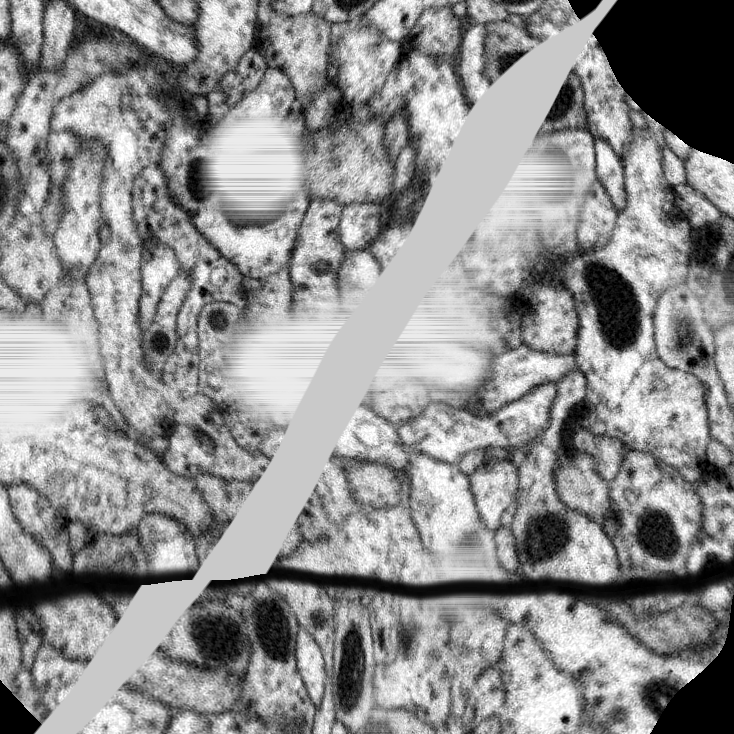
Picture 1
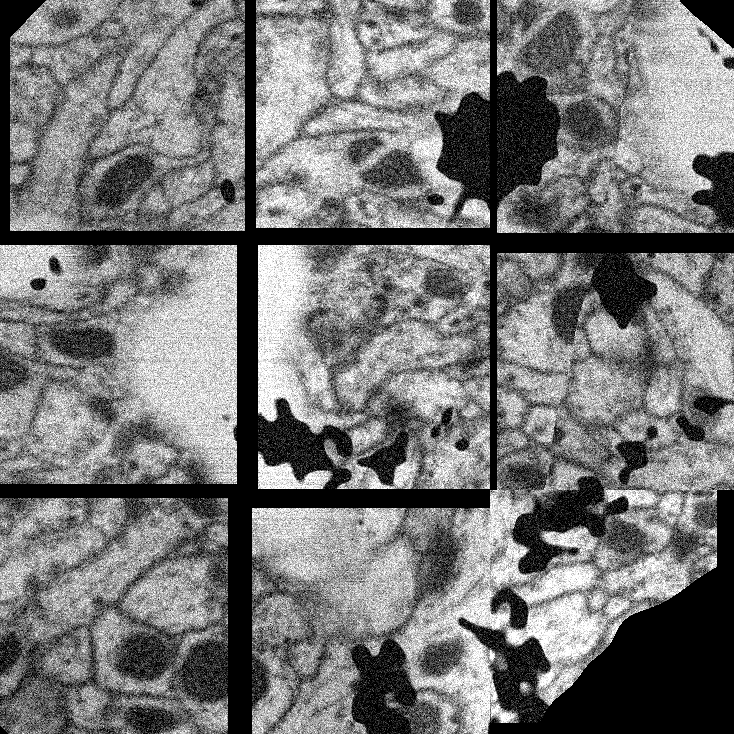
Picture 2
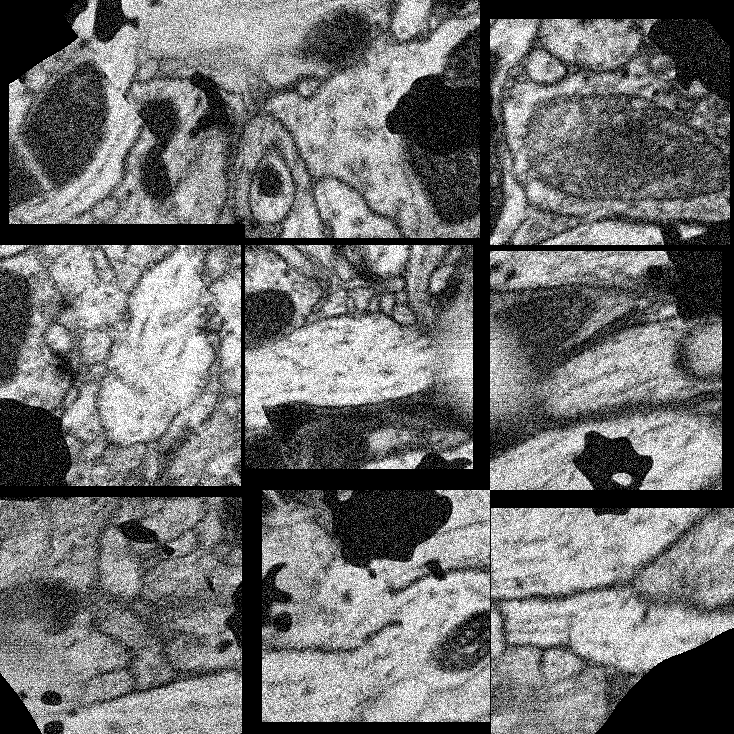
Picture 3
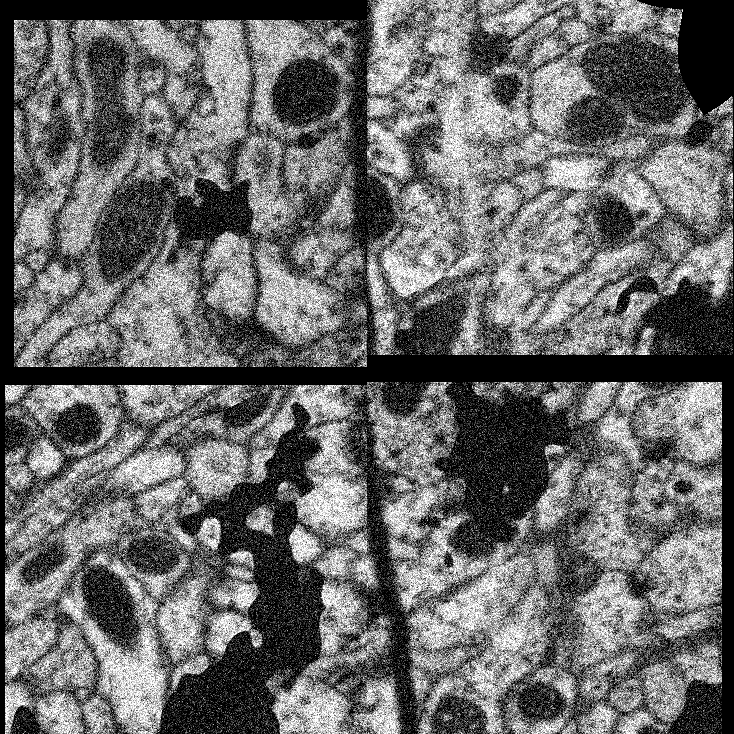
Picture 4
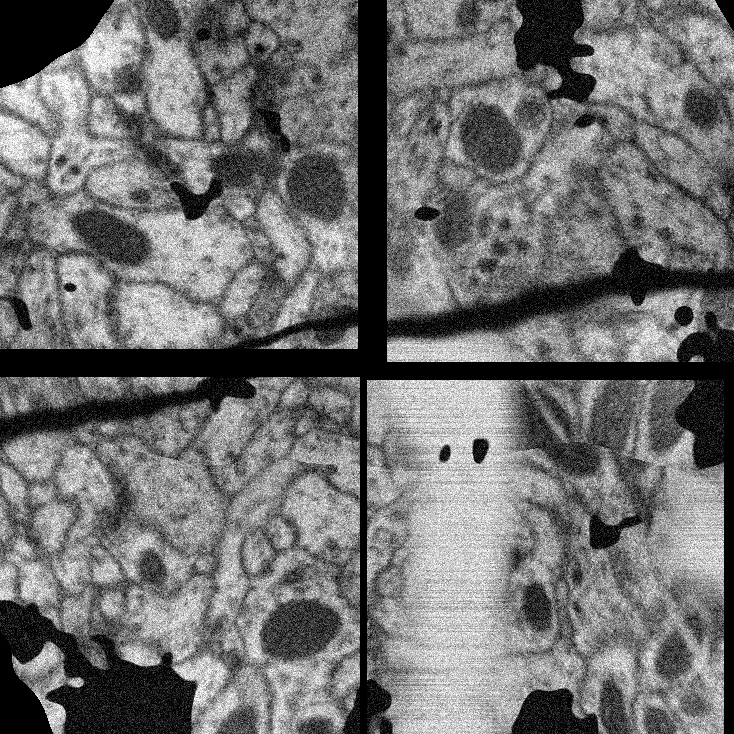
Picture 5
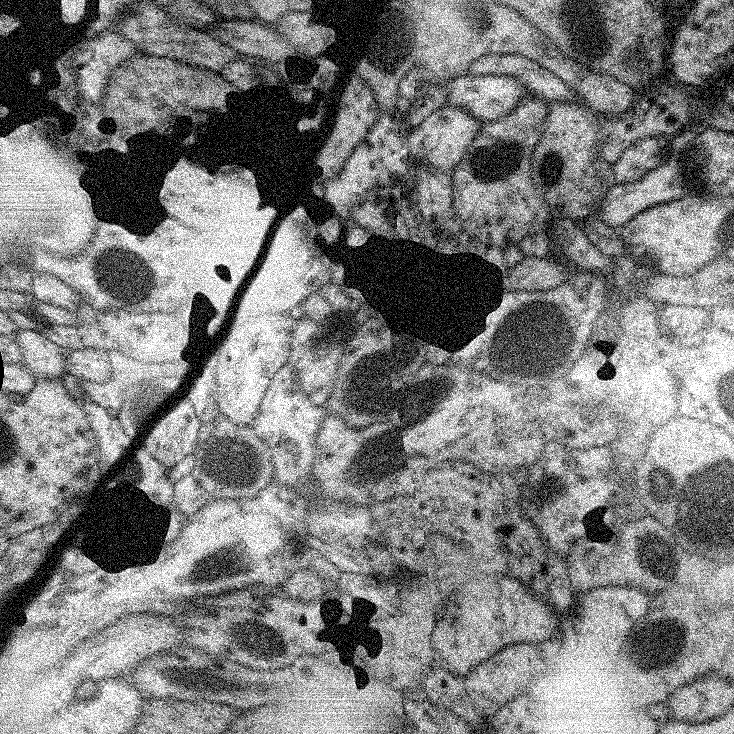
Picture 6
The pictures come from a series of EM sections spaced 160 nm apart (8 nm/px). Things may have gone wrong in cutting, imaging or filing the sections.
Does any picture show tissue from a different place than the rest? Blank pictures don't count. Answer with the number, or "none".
3

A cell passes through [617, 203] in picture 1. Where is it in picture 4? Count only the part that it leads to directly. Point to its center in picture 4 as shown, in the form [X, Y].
[129, 233]

